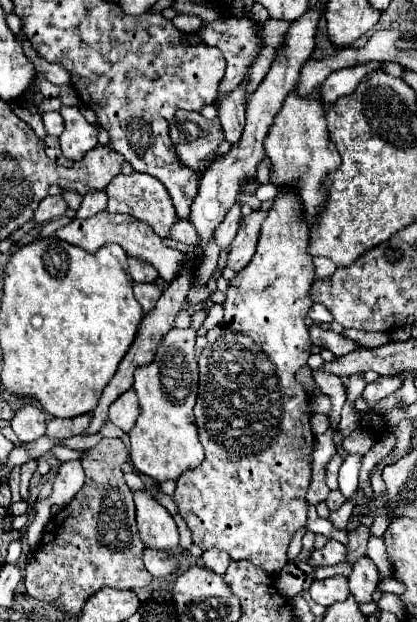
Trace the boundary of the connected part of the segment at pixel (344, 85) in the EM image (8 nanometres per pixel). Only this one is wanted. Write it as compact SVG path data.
M368 61L348 69L338 69L332 75L328 75L328 79L322 83L322 99L326 99L326 107L338 101L340 97L346 97L352 91L356 91L358 83L372 71L378 71L380 67L382 67L380 61Z

